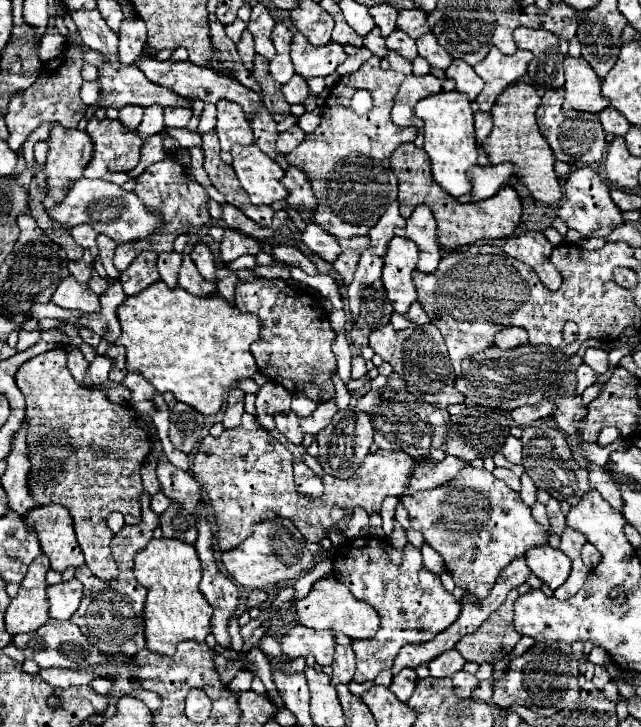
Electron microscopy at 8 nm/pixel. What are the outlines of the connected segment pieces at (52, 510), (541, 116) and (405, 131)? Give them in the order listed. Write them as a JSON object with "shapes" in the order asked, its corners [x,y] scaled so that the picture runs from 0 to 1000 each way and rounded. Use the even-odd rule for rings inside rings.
{"shapes":[[[[76,693],[64,699],[51,699],[45,710],[39,710],[45,726],[58,732],[67,762],[80,773],[80,784],[98,787],[108,779],[129,776],[129,759],[120,748],[114,715],[101,696]]],[[[878,121],[872,124],[853,124],[847,129],[847,143],[838,151],[838,171],[850,193],[856,195],[866,220],[885,223],[891,228],[919,228],[928,226],[941,217],[944,204],[947,204],[947,187],[938,176],[934,160],[931,157],[913,157],[913,162],[903,162],[900,154],[878,154]]],[[[607,72],[607,96],[594,96],[588,80],[573,83],[557,99],[532,105],[516,121],[507,138],[501,168],[488,184],[448,215],[448,223],[479,237],[495,286],[485,294],[485,305],[498,308],[523,327],[569,325],[601,286],[619,275],[619,242],[607,228],[607,217],[622,198],[644,195],[651,176],[622,176],[610,165],[610,149],[626,113],[641,102],[641,85]],[[557,124],[573,124],[582,135],[576,157],[560,160],[548,151],[548,135]]]]}

